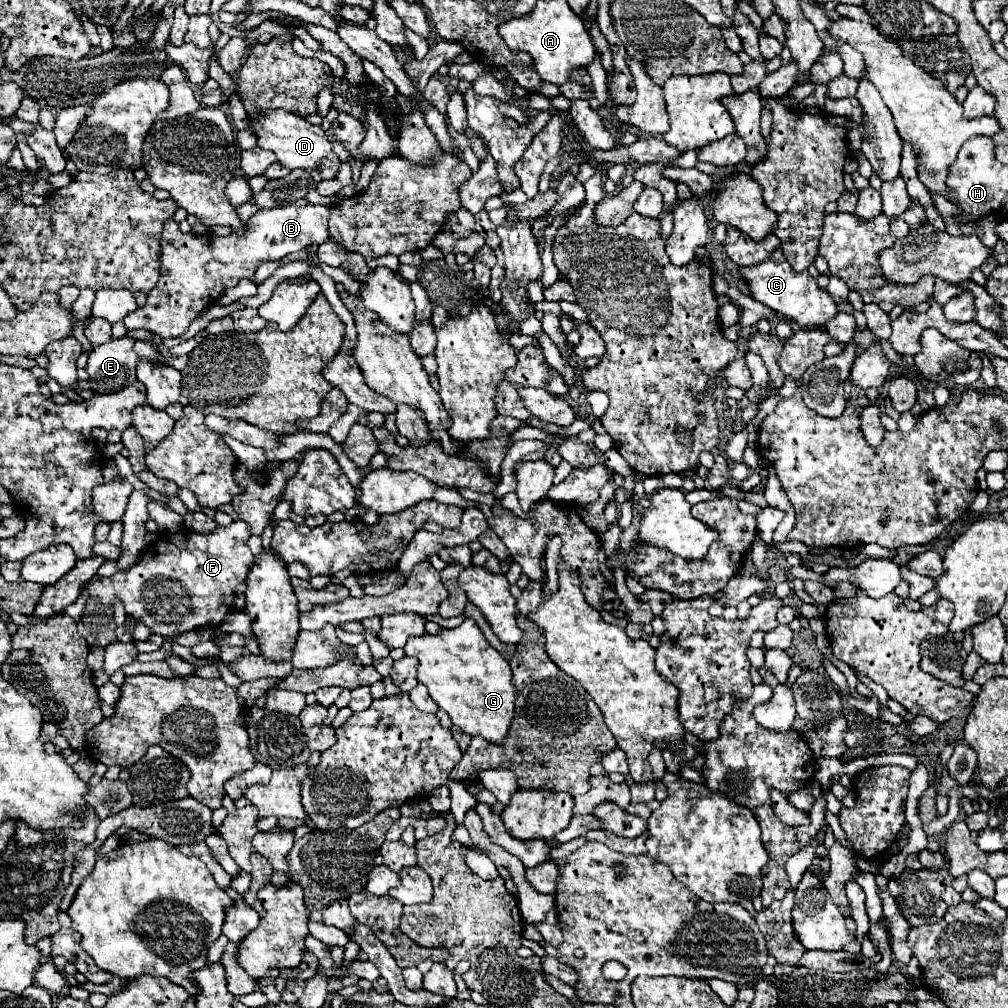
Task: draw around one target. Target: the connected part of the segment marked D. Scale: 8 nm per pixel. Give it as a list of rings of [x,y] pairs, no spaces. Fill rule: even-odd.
[[[259,110],[255,112],[255,118],[251,118],[249,114],[247,118],[249,118],[249,126],[253,134],[257,136],[257,146],[275,152],[277,160],[291,170],[315,168],[331,152],[331,144],[323,128],[305,122],[305,118],[297,114],[291,114],[287,110]]]

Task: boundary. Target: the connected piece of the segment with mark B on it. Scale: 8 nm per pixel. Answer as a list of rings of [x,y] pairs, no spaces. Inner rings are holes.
[[[305,198],[289,204],[289,206],[279,206],[279,208],[269,208],[269,210],[259,210],[255,212],[249,220],[247,220],[247,230],[243,236],[239,234],[229,234],[229,236],[213,236],[213,234],[183,234],[179,230],[179,226],[175,224],[175,220],[167,220],[163,226],[163,234],[161,234],[161,276],[159,276],[159,284],[149,292],[147,296],[147,304],[135,312],[131,312],[123,322],[127,330],[135,330],[135,328],[145,328],[153,334],[159,334],[161,338],[173,338],[173,336],[181,336],[187,326],[193,322],[193,318],[203,312],[207,306],[215,304],[219,300],[219,296],[227,290],[237,286],[237,282],[241,278],[255,278],[255,270],[259,264],[263,262],[271,262],[277,258],[283,258],[289,252],[299,252],[305,246],[311,244],[323,244],[325,240],[329,240],[329,232],[327,232],[327,220],[329,220],[329,208],[327,206],[315,206],[311,202],[307,202]]]

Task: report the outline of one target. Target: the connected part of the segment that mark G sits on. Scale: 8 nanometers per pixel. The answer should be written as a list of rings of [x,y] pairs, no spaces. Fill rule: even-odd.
[[[465,618],[461,626],[439,630],[437,634],[411,636],[405,644],[405,656],[419,660],[419,682],[429,688],[431,698],[449,714],[455,726],[469,736],[483,736],[501,744],[509,732],[515,712],[515,686],[509,662],[485,640],[473,618]]]

